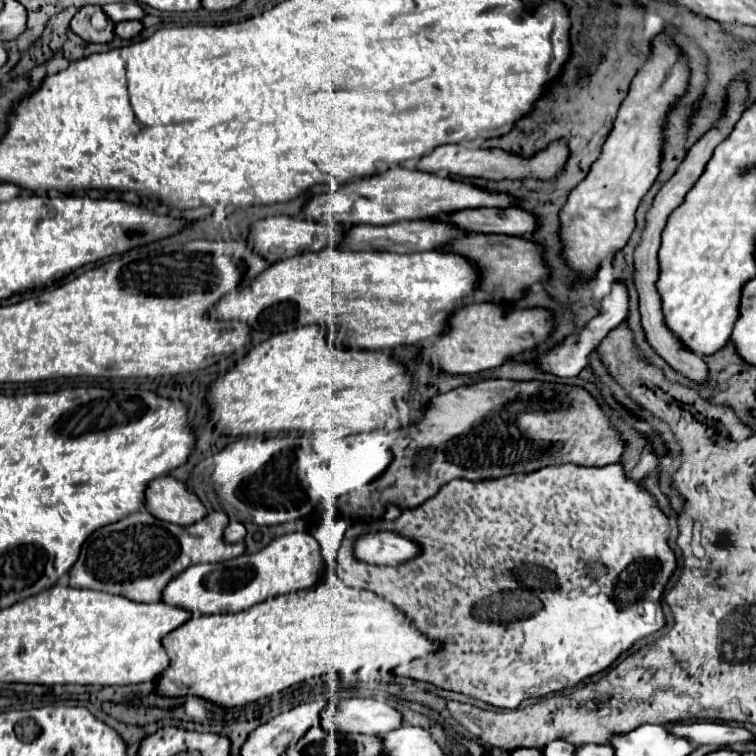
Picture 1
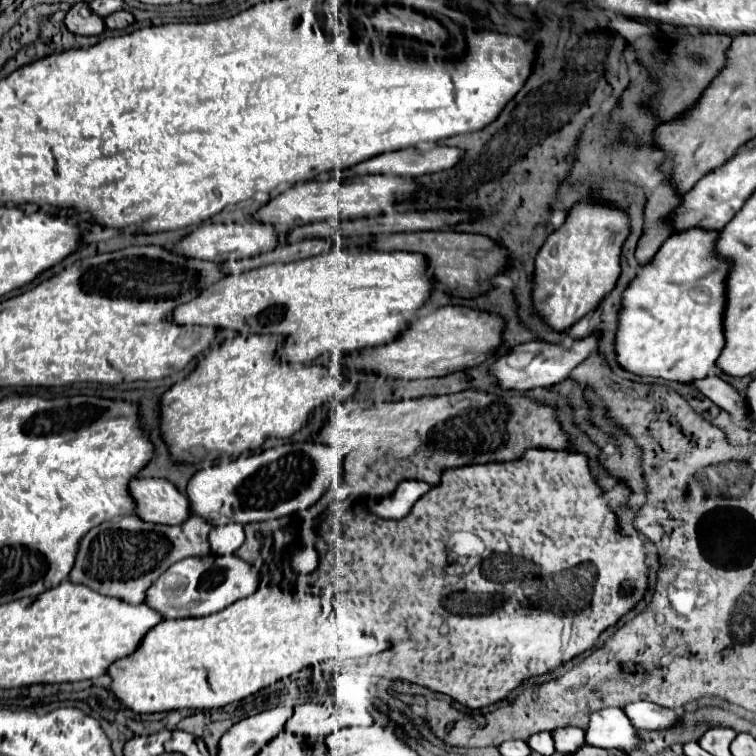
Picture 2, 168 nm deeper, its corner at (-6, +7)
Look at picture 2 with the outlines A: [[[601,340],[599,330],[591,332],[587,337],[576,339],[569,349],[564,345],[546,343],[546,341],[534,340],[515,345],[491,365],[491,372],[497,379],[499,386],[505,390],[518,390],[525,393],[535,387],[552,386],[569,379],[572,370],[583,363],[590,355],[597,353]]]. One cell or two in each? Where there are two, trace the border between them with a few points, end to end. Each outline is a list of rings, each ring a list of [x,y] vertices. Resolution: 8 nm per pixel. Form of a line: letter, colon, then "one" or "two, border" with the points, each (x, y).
A: one

